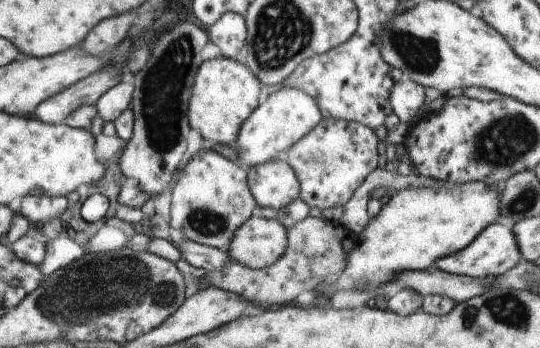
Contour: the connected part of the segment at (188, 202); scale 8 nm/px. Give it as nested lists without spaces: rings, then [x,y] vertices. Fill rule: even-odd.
[[[201,149],[184,165],[170,187],[169,227],[182,229],[193,242],[227,251],[234,231],[252,216],[256,200],[247,184],[247,172],[232,160]]]

